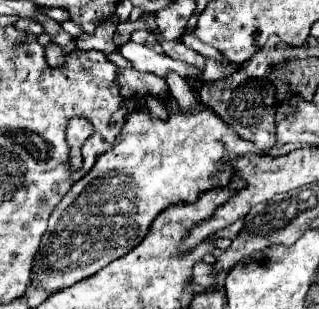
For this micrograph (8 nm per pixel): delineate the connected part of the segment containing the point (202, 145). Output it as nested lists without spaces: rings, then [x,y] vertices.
[[[141,104],[135,112],[131,112],[125,120],[125,126],[121,134],[117,136],[117,144],[111,152],[105,152],[97,158],[93,170],[83,176],[79,182],[73,184],[73,188],[61,198],[61,202],[55,206],[49,228],[43,234],[41,248],[33,262],[33,272],[41,272],[41,276],[31,276],[31,282],[43,288],[67,288],[75,282],[85,280],[87,276],[93,276],[113,260],[125,256],[133,248],[141,244],[145,234],[151,228],[151,222],[169,206],[179,202],[195,202],[199,196],[215,186],[227,186],[233,178],[233,166],[227,162],[223,170],[217,166],[221,164],[223,156],[243,156],[243,154],[265,154],[261,152],[253,142],[243,140],[231,124],[221,120],[219,115],[207,106],[201,106],[199,110],[167,110],[167,118],[161,120],[155,116],[147,104]]]

